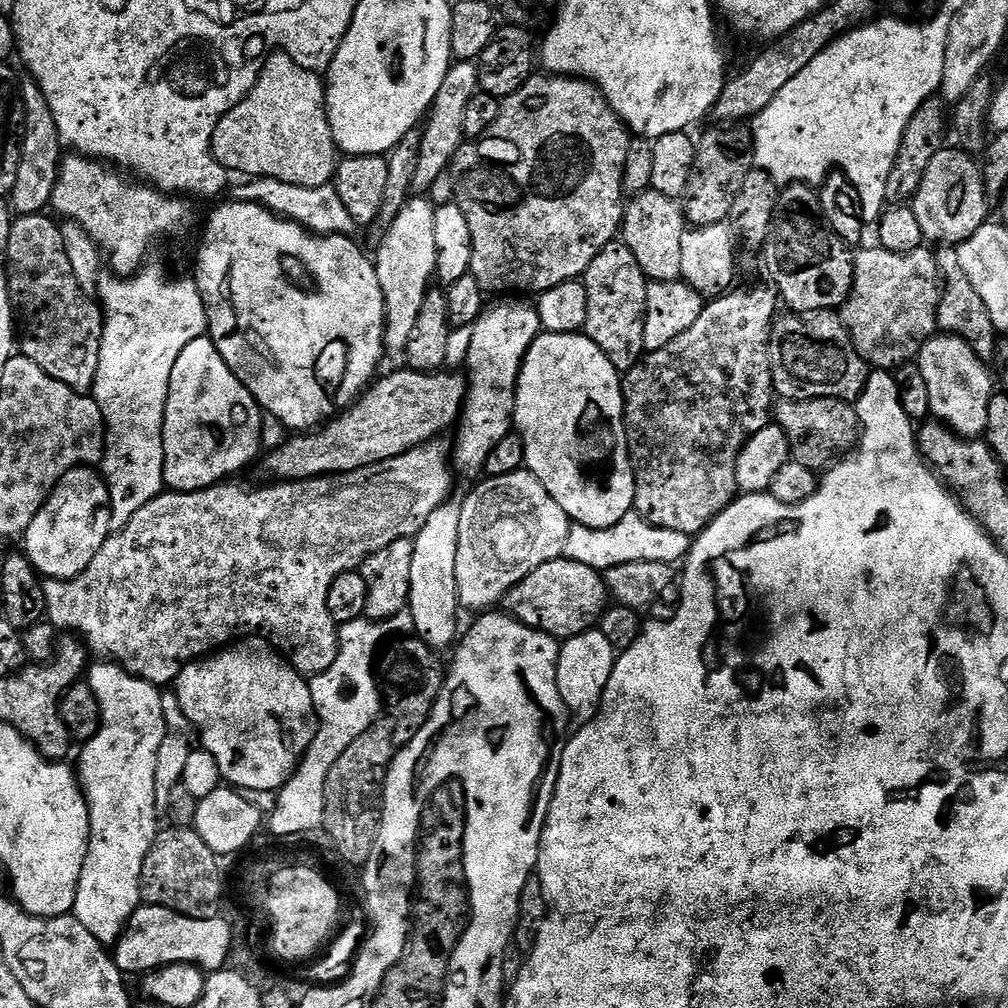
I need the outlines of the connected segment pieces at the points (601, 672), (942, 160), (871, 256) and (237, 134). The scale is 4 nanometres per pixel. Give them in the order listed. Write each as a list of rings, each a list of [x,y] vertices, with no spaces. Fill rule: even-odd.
[[[599,630],[583,632],[561,643],[556,675],[558,694],[562,694],[562,702],[566,702],[569,717],[577,725],[589,724],[598,714],[600,700],[604,696],[606,682],[610,682],[610,674],[616,665],[617,655],[617,648],[610,646],[606,634]]]
[[[946,146],[926,166],[926,174],[922,174],[922,186],[918,186],[915,196],[910,201],[914,218],[918,218],[918,226],[922,226],[925,241],[936,243],[936,246],[959,246],[976,233],[983,224],[989,223],[988,203],[990,197],[984,188],[984,173],[979,163],[975,164],[973,153],[964,152],[955,146]]]
[[[879,246],[868,248],[865,252],[857,251],[854,256],[854,282],[852,283],[852,292],[848,296],[848,300],[844,303],[842,309],[842,319],[846,330],[850,334],[850,338],[854,342],[854,350],[858,350],[860,355],[866,363],[876,370],[895,370],[901,364],[907,364],[913,358],[919,357],[920,348],[927,340],[932,339],[937,335],[938,329],[936,327],[936,319],[938,318],[938,306],[940,305],[940,294],[942,291],[942,277],[940,274],[940,267],[936,264],[936,252],[927,247],[914,250],[910,254],[894,254],[890,250]]]
[[[284,52],[271,53],[248,97],[218,122],[212,153],[229,173],[241,172],[244,178],[290,182],[307,188],[332,184],[338,149],[328,121],[325,81],[317,73],[298,66]]]

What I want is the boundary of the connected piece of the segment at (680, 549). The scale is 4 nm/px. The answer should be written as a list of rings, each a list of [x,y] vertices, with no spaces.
[[[633,510],[622,518],[622,522],[609,528],[591,528],[573,523],[566,534],[563,559],[582,562],[582,566],[597,570],[622,566],[626,562],[662,562],[676,566],[692,549],[692,541],[693,537],[678,530],[666,530],[646,522]]]

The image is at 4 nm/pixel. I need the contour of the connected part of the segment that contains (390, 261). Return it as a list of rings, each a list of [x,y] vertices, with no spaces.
[[[412,198],[402,206],[398,218],[390,226],[390,230],[384,235],[384,240],[375,249],[374,263],[378,282],[382,286],[382,298],[384,299],[384,350],[389,357],[403,357],[406,350],[406,342],[410,342],[410,333],[418,322],[418,314],[422,311],[422,298],[426,298],[428,289],[436,276],[436,252],[437,238],[434,235],[434,222],[437,205],[431,204],[428,198]]]

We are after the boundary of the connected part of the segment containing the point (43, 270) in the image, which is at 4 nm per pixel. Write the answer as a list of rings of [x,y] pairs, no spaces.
[[[48,214],[16,216],[12,221],[6,259],[12,307],[19,319],[24,319],[19,351],[30,358],[30,362],[38,362],[50,378],[58,378],[58,382],[70,386],[70,390],[91,393],[98,374],[104,313],[101,305],[89,299],[78,286],[73,267],[66,258],[60,224]]]

